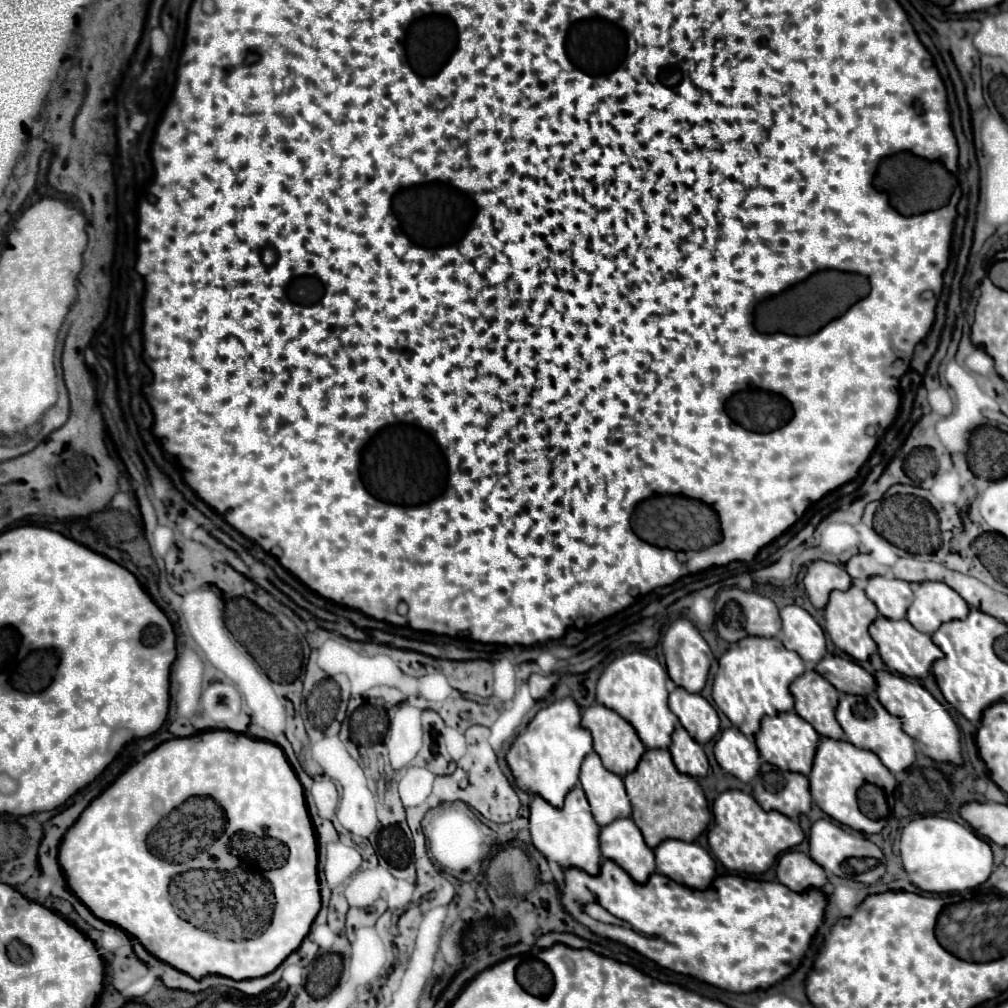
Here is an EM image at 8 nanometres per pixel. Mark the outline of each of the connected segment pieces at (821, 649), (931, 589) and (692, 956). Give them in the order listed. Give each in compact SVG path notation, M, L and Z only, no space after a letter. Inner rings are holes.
M797 605L783 607L781 611L781 641L785 649L793 649L803 661L817 663L825 655L825 635L817 621Z
M923 581L911 583L911 587L915 599L907 611L907 621L921 633L931 635L941 623L965 619L969 613L965 599L945 583Z
M609 859L601 863L599 875L589 875L575 867L565 869L563 875L565 883L559 885L561 905L575 921L589 927L595 935L623 943L665 969L697 977L703 983L733 993L751 993L755 989L767 989L789 973L793 973L799 967L803 953L811 943L811 937L821 925L825 911L825 895L817 889L793 893L781 883L757 881L741 875L717 877L709 889L689 889L685 885L677 885L673 879L659 873L653 873L647 883L637 883L615 861ZM589 901L599 903L617 919L627 921L633 929L605 925L591 919L587 913L583 913L583 905Z

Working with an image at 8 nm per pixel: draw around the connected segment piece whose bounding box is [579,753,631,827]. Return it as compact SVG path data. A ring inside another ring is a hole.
M589 753L581 765L581 787L591 805L595 821L603 827L619 817L631 815L631 803L623 779L603 767L597 753Z

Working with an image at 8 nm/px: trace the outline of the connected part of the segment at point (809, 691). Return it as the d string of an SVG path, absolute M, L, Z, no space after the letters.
M805 671L791 685L795 697L795 711L799 717L809 721L821 737L843 739L845 733L835 719L837 689L815 671Z

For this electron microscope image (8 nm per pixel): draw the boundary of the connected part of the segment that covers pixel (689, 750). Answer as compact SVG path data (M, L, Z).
M677 723L675 731L673 731L673 741L669 745L669 751L673 755L675 767L691 777L699 777L705 775L709 769L707 757L701 749L701 745L689 737L689 733Z

